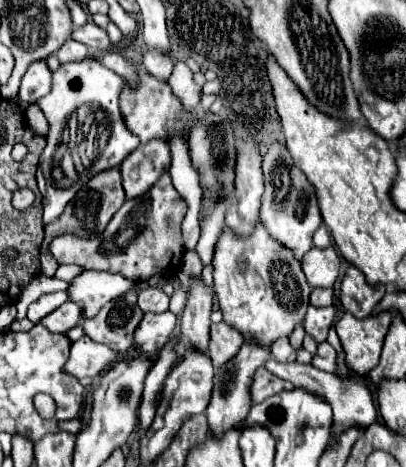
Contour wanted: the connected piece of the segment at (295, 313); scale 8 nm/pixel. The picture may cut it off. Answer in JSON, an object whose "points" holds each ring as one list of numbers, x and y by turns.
{"points":[[263,226,255,228,247,238,237,238,233,232,225,230,215,246,213,266,213,286,219,310,223,312,223,322,235,328,243,338,249,338,263,348,271,348,271,344,283,336,289,338,295,326,303,324,311,288,305,282,301,264,287,248,279,248]]}

